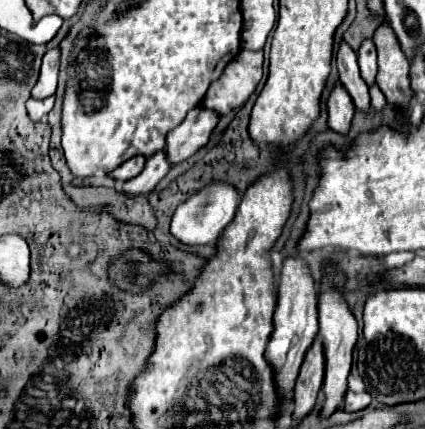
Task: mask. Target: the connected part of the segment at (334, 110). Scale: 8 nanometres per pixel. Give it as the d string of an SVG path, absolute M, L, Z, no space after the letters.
M335 83L331 93L329 93L327 113L329 113L329 127L331 129L335 129L339 133L349 131L349 123L351 123L351 117L355 113L355 105L341 83Z

